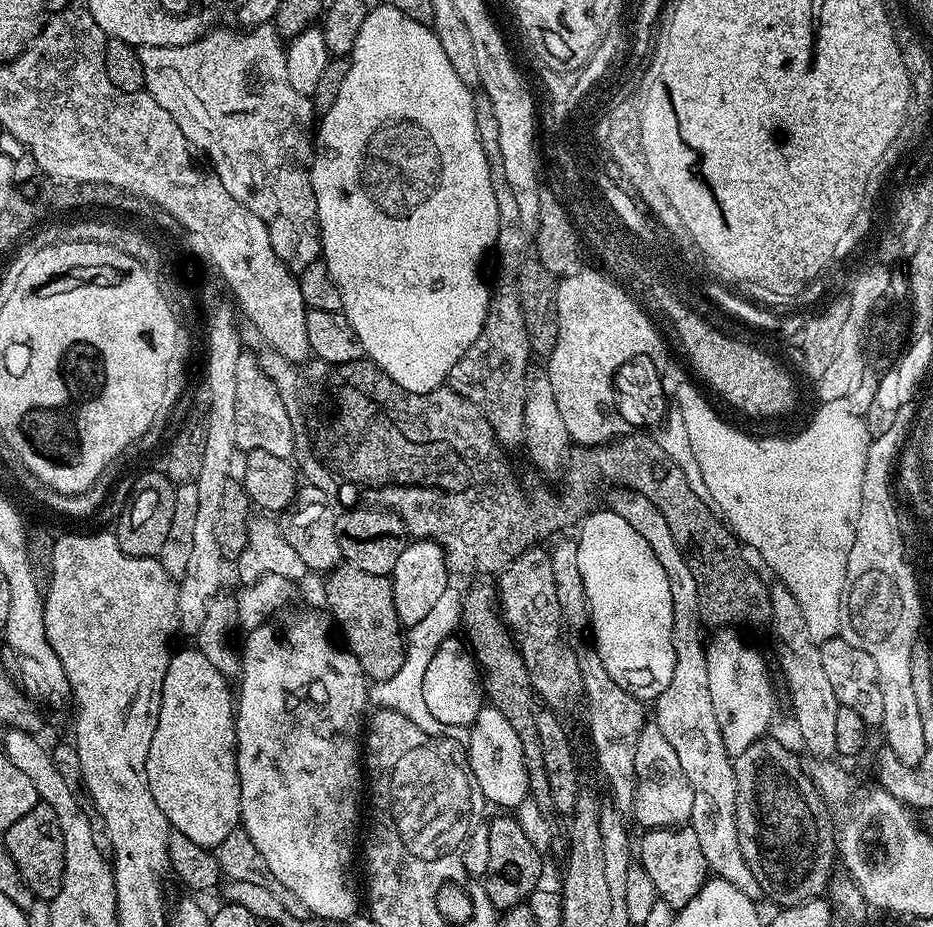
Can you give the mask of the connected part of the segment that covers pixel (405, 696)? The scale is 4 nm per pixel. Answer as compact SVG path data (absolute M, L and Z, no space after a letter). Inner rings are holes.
M449 586L442 590L442 595L436 601L434 607L422 617L422 622L411 625L406 632L406 651L404 661L394 674L394 678L377 680L371 685L370 700L377 709L389 708L395 712L400 712L410 722L414 722L422 730L433 734L440 734L445 731L442 722L430 714L429 707L425 703L425 695L422 694L422 682L425 681L426 666L429 665L431 658L434 657L435 651L438 650L442 642L446 642L454 636L454 633L461 627L464 619L464 597L461 589L456 586Z

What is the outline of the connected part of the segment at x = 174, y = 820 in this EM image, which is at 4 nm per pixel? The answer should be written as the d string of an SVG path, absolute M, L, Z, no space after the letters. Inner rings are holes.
M188 646L181 652L180 649L173 651L170 666L166 666L166 682L162 682L162 706L158 714L158 730L154 730L154 742L150 742L150 754L146 754L146 778L150 786L150 794L154 794L154 802L158 802L158 810L166 814L169 825L175 831L186 834L186 838L198 842L198 846L213 850L219 846L222 838L227 838L238 827L237 821L240 819L240 779L236 769L236 710L234 692L233 689L232 692L228 689L228 684L230 684L229 677L214 670L214 666L210 666L207 658L194 646Z

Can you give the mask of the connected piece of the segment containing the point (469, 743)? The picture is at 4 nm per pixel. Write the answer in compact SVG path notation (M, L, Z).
M484 706L467 729L466 751L468 769L472 772L475 787L500 810L515 810L521 802L529 799L528 771L522 758L522 742L511 728L510 722L491 706Z

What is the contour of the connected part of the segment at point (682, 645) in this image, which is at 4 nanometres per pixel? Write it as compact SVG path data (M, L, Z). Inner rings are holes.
M672 628L671 634L672 676L668 686L653 703L652 720L673 747L674 754L678 754L682 774L690 778L690 786L694 790L690 826L694 834L698 834L698 846L702 846L702 854L709 869L719 879L730 882L730 886L738 886L742 894L756 898L761 895L758 878L754 878L750 866L746 866L746 858L742 858L742 850L738 846L736 779L732 769L734 760L722 742L717 714L714 713L714 704L709 694L704 638L696 638L692 628Z

